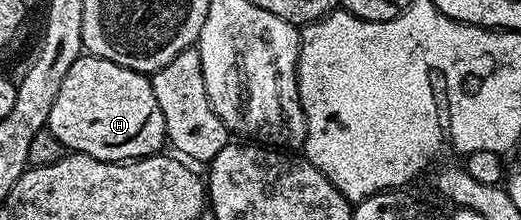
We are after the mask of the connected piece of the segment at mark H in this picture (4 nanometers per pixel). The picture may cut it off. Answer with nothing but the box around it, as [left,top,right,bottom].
[47,54,167,162]

